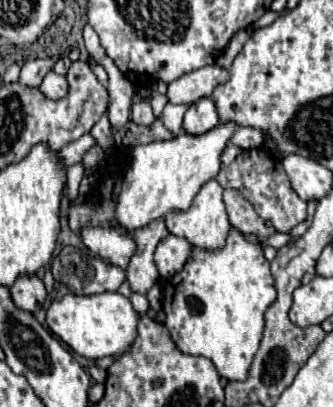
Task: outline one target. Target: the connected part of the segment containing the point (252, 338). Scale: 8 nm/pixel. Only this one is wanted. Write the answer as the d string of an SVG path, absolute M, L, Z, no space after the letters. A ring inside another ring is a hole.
M232 227L222 249L204 251L192 247L184 269L164 283L164 325L180 351L208 357L214 361L220 377L240 381L248 377L248 367L262 339L264 311L272 299L276 299L276 287L270 261L264 257L260 245L250 243L244 233Z

